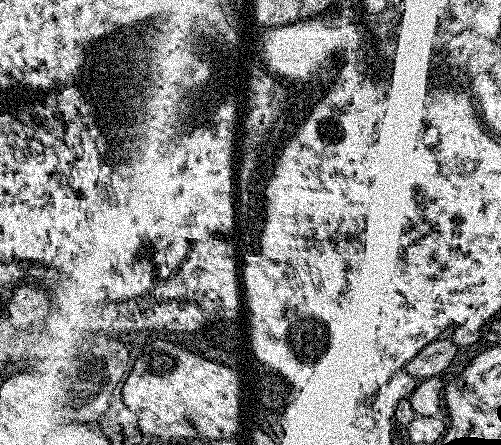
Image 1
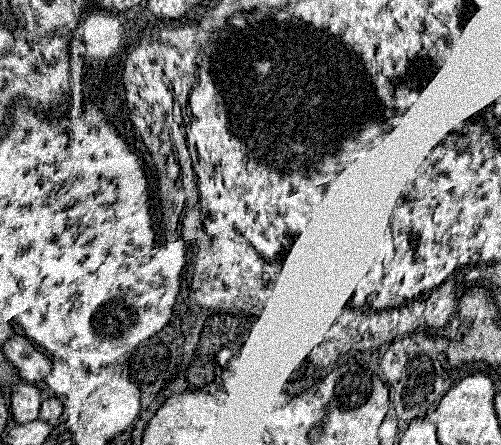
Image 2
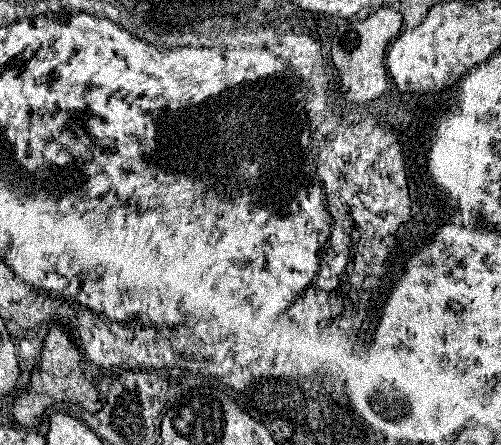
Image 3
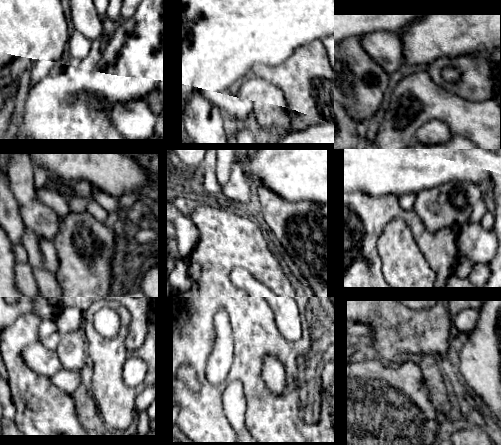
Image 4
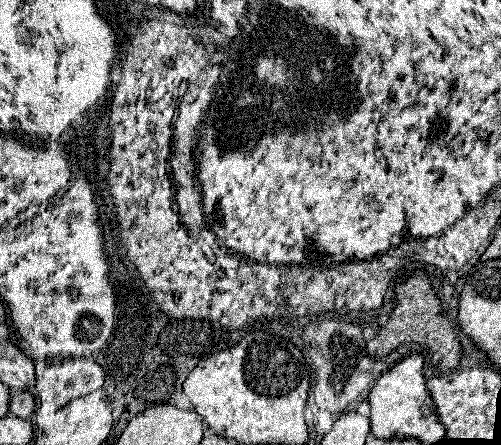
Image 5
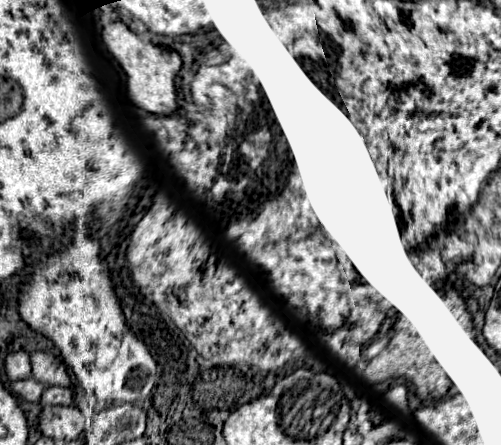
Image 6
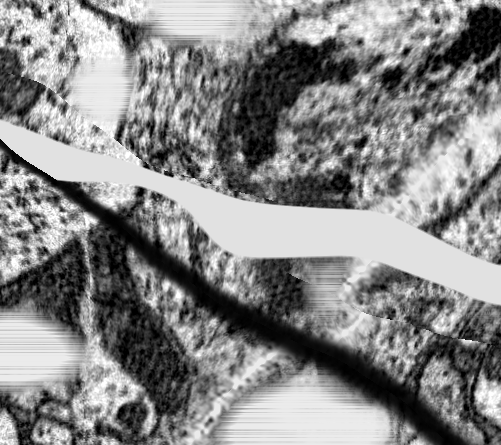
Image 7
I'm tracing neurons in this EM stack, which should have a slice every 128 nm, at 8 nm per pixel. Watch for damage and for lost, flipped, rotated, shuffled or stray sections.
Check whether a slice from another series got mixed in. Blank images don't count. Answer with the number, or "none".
4

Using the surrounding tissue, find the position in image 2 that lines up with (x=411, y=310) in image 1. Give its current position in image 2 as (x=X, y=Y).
(x=4, y=312)

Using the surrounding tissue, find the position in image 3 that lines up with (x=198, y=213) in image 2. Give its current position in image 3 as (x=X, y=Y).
(x=321, y=273)

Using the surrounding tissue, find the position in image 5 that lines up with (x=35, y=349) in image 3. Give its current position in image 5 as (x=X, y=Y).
(x=444, y=291)

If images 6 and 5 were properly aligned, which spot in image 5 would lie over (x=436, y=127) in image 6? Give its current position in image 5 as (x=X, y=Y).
(x=421, y=141)

